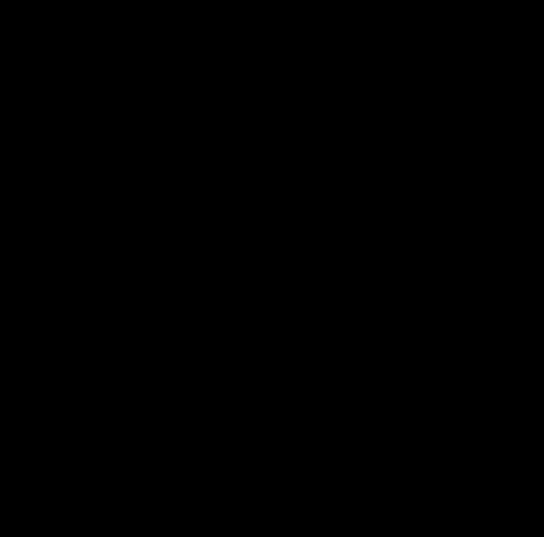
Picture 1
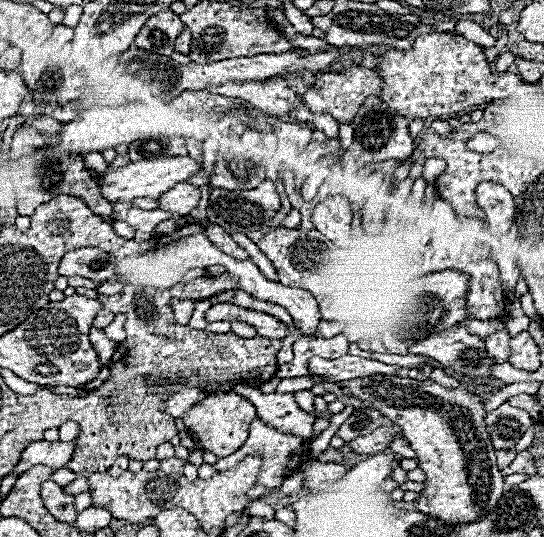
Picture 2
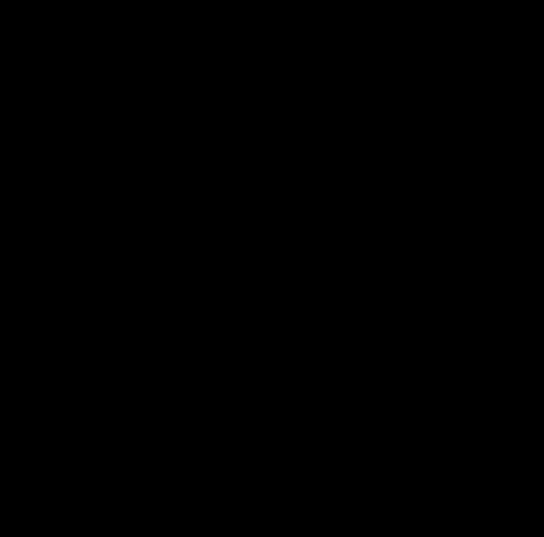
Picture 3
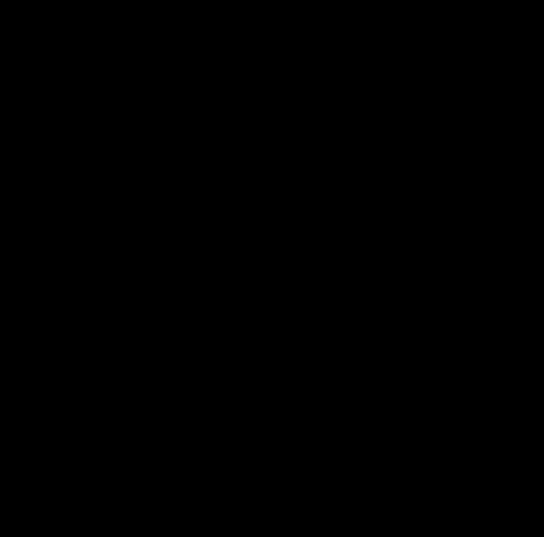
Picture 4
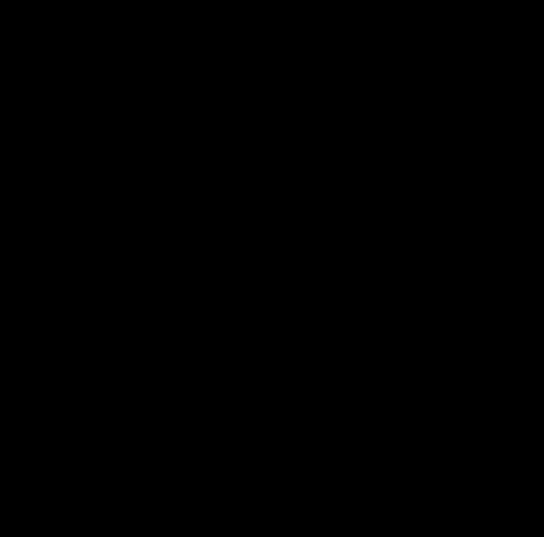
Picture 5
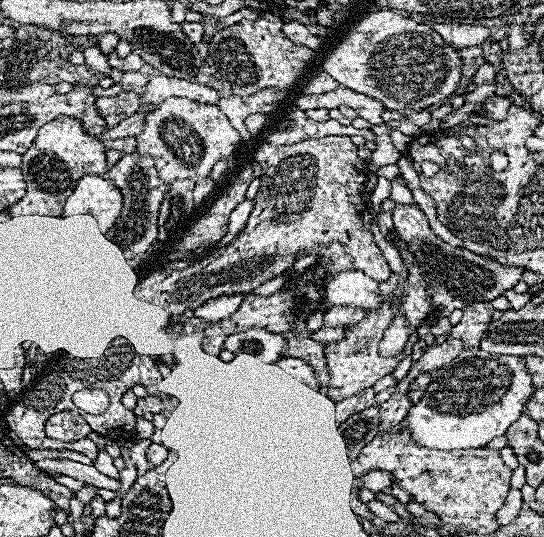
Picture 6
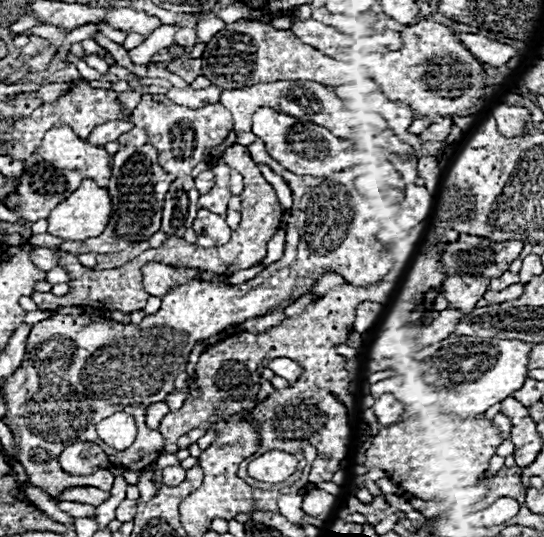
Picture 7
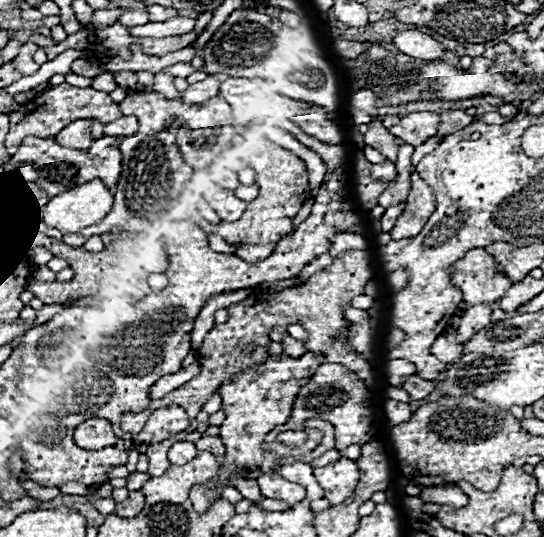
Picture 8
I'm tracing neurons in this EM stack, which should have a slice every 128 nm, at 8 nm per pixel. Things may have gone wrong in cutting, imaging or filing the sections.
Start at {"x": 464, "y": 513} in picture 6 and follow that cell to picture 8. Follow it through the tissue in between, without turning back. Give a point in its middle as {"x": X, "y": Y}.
{"x": 453, "y": 440}

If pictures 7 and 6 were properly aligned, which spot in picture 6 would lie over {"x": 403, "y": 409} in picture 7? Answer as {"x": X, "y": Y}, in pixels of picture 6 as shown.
{"x": 408, "y": 411}

